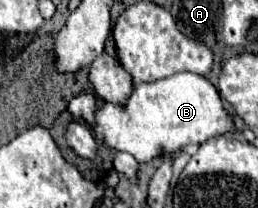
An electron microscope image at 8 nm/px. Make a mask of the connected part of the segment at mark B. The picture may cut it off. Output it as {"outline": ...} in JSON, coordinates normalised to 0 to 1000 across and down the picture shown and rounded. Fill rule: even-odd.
{"outline":[[[678,351],[593,399],[539,399],[477,505],[384,476],[345,438],[306,438],[267,486],[260,534],[345,601],[368,668],[415,716],[508,736],[531,784],[578,784],[624,745],[678,736],[733,688],[787,688],[903,611],[841,428],[787,361],[756,351]]]}

